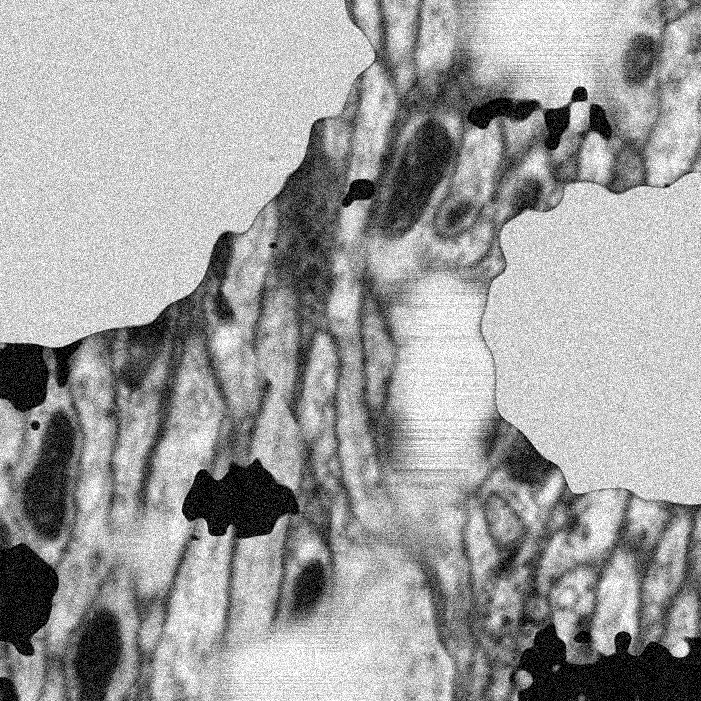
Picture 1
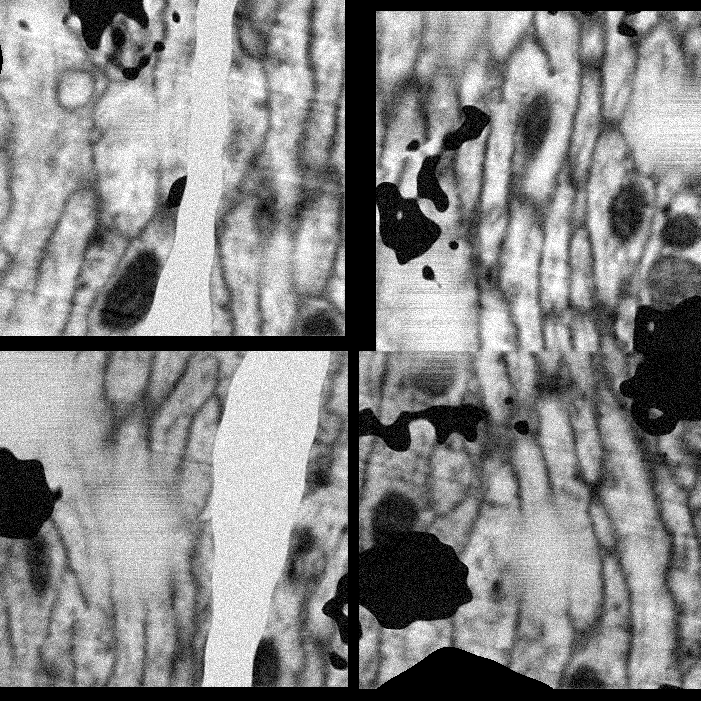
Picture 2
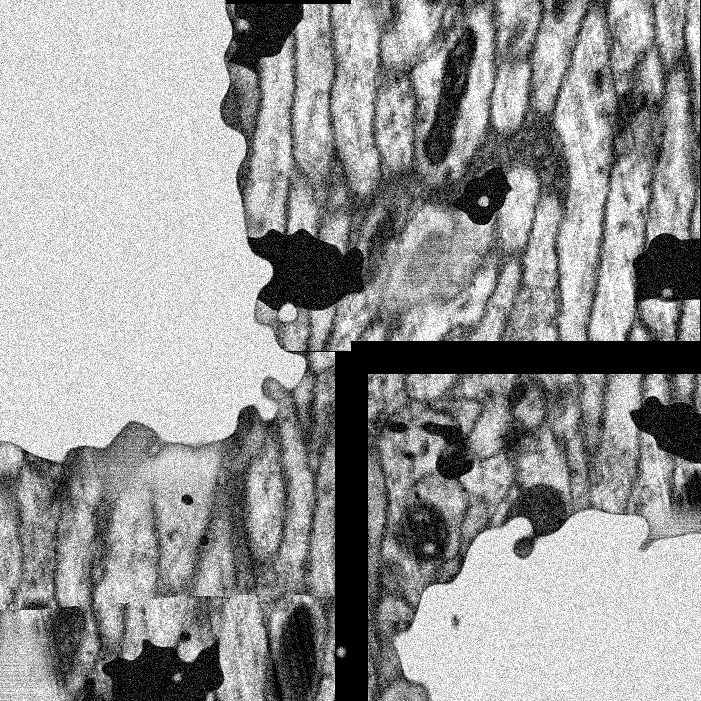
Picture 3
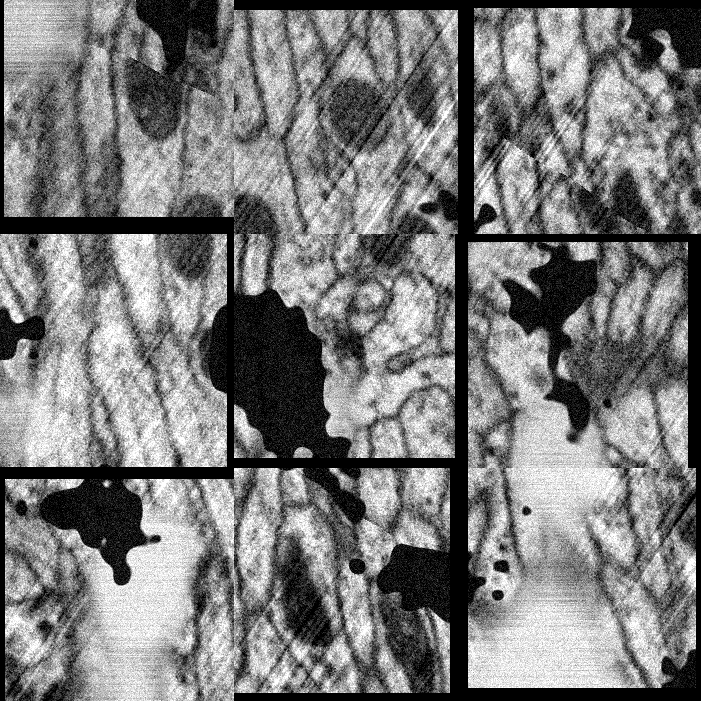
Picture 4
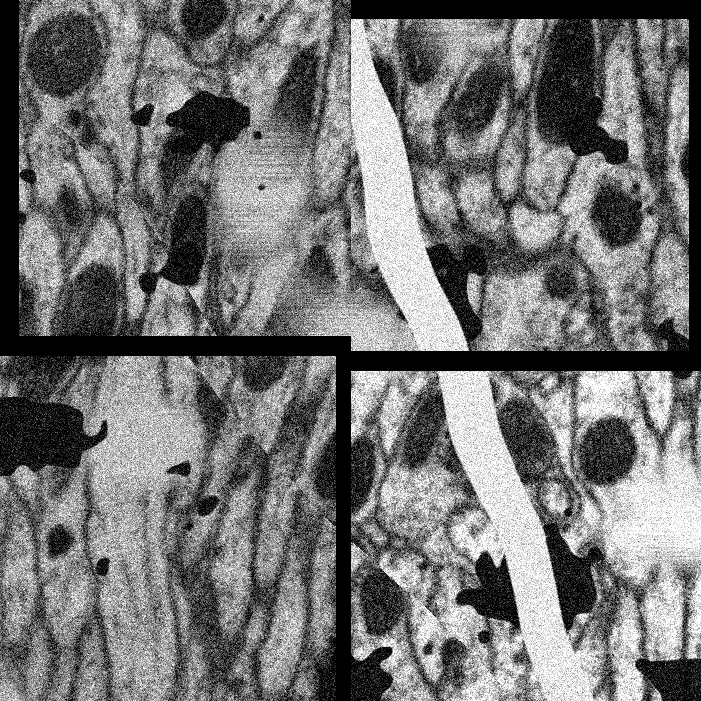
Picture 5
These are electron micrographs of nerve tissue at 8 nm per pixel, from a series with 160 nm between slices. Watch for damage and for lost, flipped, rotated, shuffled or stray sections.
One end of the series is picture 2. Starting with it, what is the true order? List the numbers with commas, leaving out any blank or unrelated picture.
2, 4, 5, 3, 1

